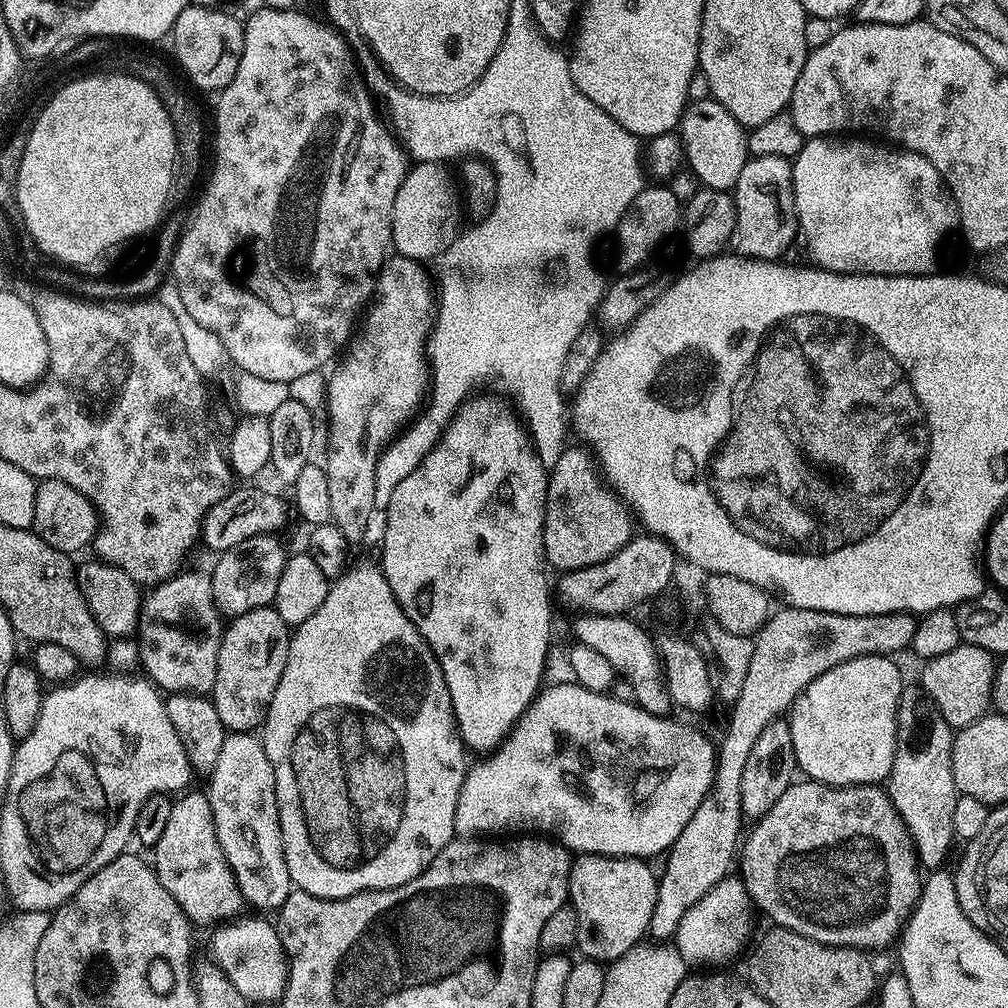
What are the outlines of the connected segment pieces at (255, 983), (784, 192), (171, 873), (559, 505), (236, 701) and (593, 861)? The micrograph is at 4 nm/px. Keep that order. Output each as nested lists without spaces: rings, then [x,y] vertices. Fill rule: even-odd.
[[[271,919],[243,920],[217,927],[213,931],[217,931],[212,936],[212,952],[216,955],[213,957],[215,963],[219,964],[220,969],[224,971],[224,976],[230,978],[230,982],[234,982],[234,990],[238,990],[238,994],[242,994],[245,1000],[253,1005],[264,1004],[264,1006],[268,1006],[271,1005],[272,1001],[281,1000],[284,997],[284,991],[288,985],[288,953],[284,951],[282,938]]]
[[[752,156],[742,166],[734,189],[736,201],[736,225],[730,245],[731,251],[750,260],[779,261],[787,248],[798,240],[798,221],[796,218],[796,199],[792,193],[792,161],[777,156]]]
[[[203,791],[187,792],[172,800],[166,830],[154,845],[156,877],[176,899],[178,906],[193,925],[216,926],[239,917],[240,907],[245,907],[246,901],[218,842],[207,795]]]
[[[572,446],[565,447],[548,473],[548,493],[544,507],[544,558],[551,567],[553,564],[560,568],[561,573],[606,562],[606,558],[622,550],[622,546],[626,546],[634,535],[634,530],[628,526],[629,517],[625,509],[605,491],[589,457],[585,456]]]
[[[272,606],[255,608],[227,621],[218,646],[218,670],[214,674],[210,699],[229,733],[255,733],[263,725],[274,690],[278,690],[282,670],[286,670],[289,639],[288,623]]]
[[[580,854],[573,859],[568,879],[568,900],[577,914],[575,947],[580,947],[581,957],[611,962],[622,954],[635,948],[645,939],[648,923],[656,909],[657,875],[643,859],[631,856],[602,856],[599,854]]]

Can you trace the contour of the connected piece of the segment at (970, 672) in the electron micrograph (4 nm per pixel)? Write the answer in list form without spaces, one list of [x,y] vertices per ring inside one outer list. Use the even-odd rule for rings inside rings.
[[[961,642],[950,654],[927,661],[920,672],[919,683],[936,708],[954,730],[965,728],[975,720],[981,720],[992,704],[992,687],[996,681],[998,664],[993,653],[973,644]]]

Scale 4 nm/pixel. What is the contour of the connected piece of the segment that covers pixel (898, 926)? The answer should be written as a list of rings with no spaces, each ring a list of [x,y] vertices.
[[[807,778],[801,779],[801,784],[798,782],[792,782],[788,789],[782,794],[780,798],[776,802],[774,802],[774,806],[771,806],[769,812],[766,813],[760,819],[755,821],[754,826],[756,829],[753,830],[752,833],[748,836],[748,841],[743,841],[742,844],[742,852],[744,848],[744,874],[742,874],[742,880],[744,884],[747,885],[747,890],[749,895],[751,896],[751,901],[753,905],[757,909],[760,908],[765,912],[766,915],[769,916],[773,921],[771,922],[773,925],[789,928],[792,932],[797,932],[798,934],[802,934],[806,938],[810,938],[814,942],[818,942],[819,944],[832,944],[836,948],[859,948],[861,950],[869,950],[868,948],[884,948],[888,943],[895,941],[897,937],[901,935],[902,929],[908,919],[909,916],[912,915],[912,909],[916,906],[916,901],[920,898],[920,890],[922,887],[922,868],[918,863],[918,857],[916,854],[916,849],[912,842],[912,836],[908,833],[908,827],[902,822],[902,818],[898,814],[898,810],[894,805],[892,805],[892,800],[888,796],[887,791],[883,787],[873,786],[871,784],[854,784],[851,786],[837,786],[835,784],[820,784],[816,780],[809,780]]]

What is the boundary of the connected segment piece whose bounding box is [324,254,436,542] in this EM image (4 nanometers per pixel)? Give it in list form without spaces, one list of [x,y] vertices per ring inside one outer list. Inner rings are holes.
[[[399,254],[384,262],[374,280],[364,328],[349,343],[348,356],[328,384],[328,446],[324,469],[329,483],[331,521],[350,542],[361,538],[372,512],[375,513],[377,462],[395,436],[415,417],[414,412],[431,385],[427,343],[435,319],[436,294],[423,268],[419,261]]]

